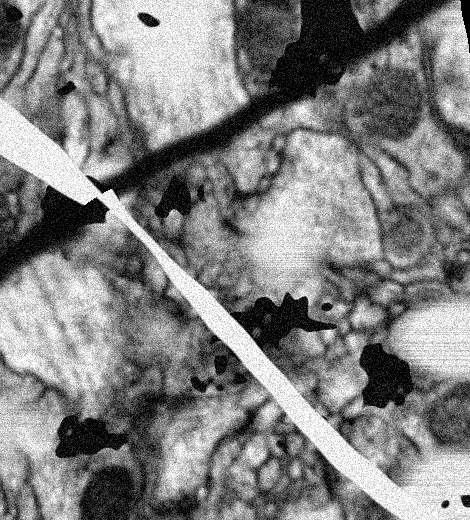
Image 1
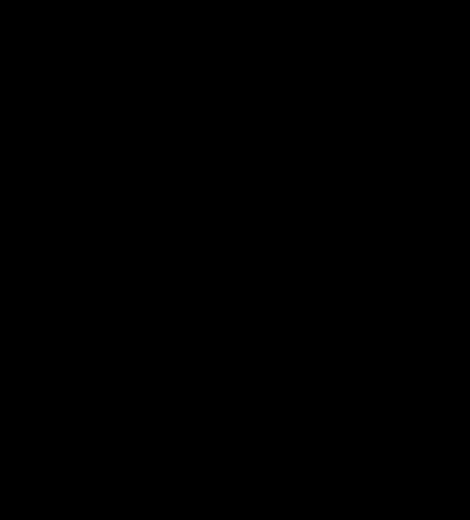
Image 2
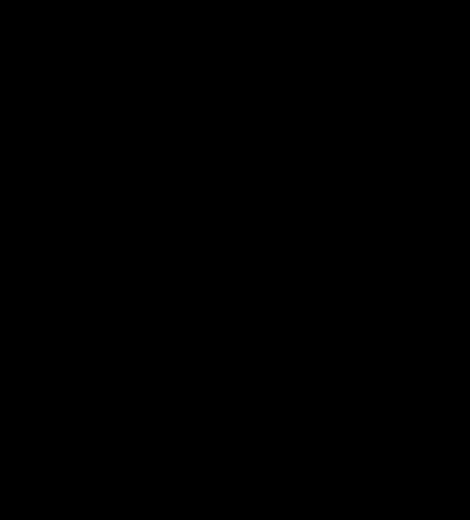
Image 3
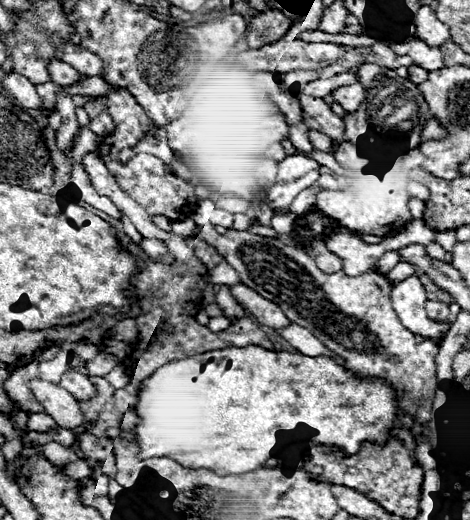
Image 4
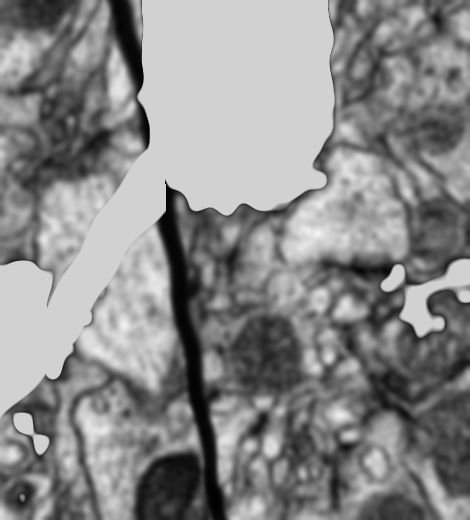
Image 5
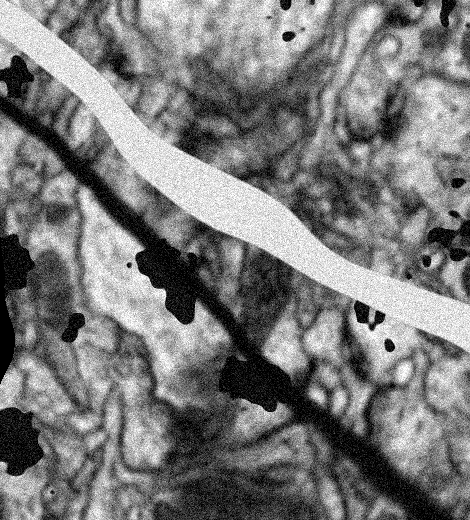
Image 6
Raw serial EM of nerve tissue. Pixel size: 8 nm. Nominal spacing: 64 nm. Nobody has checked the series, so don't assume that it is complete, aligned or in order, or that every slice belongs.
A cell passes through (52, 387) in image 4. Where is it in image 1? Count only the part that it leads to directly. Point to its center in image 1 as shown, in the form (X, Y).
(77, 137)

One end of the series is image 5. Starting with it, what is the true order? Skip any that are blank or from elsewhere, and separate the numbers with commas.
5, 1, 6, 4

